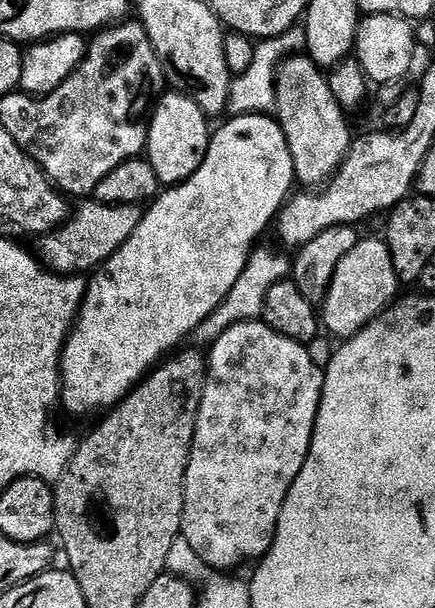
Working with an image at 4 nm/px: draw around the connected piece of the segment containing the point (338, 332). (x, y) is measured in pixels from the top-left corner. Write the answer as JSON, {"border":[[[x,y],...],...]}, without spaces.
{"border":[[[362,239],[334,271],[332,283],[320,307],[321,324],[333,338],[352,337],[393,304],[398,288],[400,285],[396,280],[394,259],[390,259],[387,240]]]}

